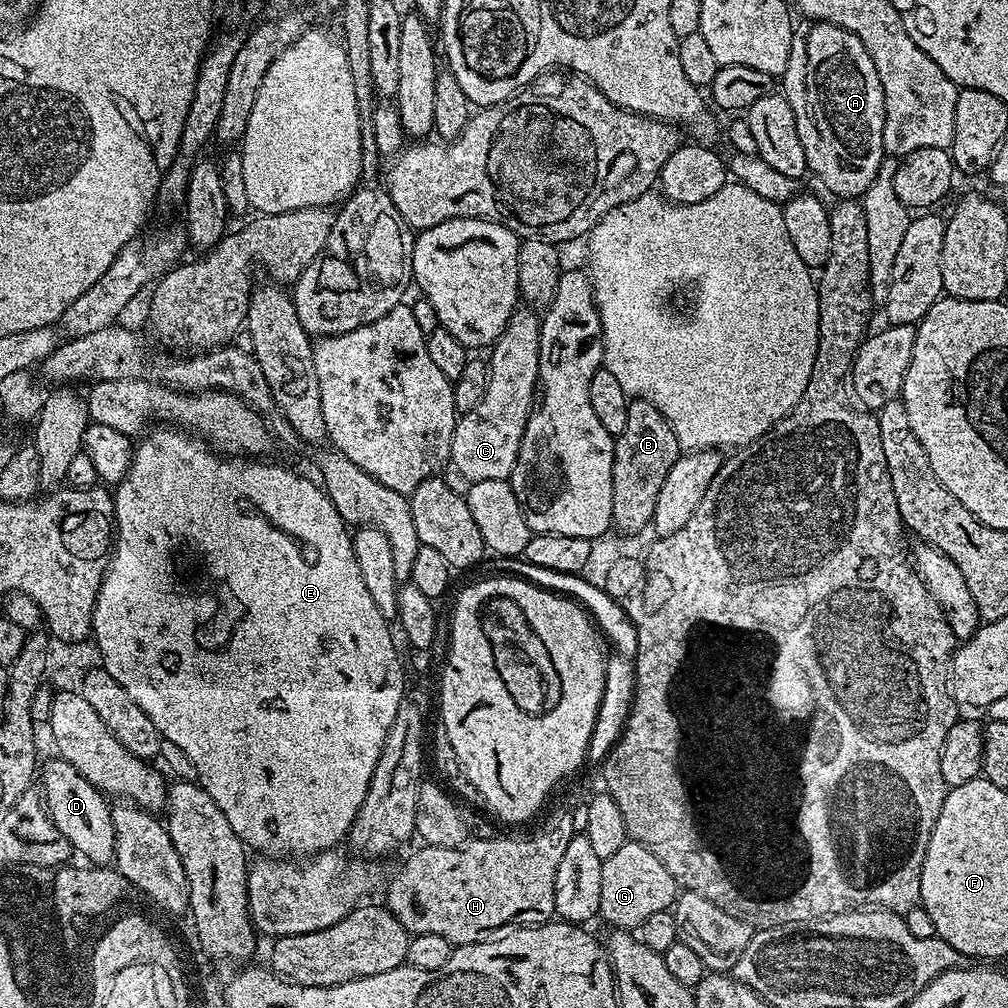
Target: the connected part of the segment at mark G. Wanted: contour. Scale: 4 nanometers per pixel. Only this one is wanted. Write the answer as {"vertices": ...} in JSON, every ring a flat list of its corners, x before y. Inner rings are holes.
{"vertices":[[625,842,622,850,617,850,606,858,602,866,602,902,599,919,612,924,616,930,636,930,650,914,667,912,673,907,678,895,676,879,654,858,649,848,635,842]]}

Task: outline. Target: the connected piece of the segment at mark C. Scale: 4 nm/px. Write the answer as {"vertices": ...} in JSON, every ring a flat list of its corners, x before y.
{"vertices":[[517,310,512,313,506,330,491,345,492,357,486,360,488,385,482,402,478,402,474,410,463,413,454,426,450,464,465,476,465,481,508,480,516,465,522,434,532,413,540,357,541,317,535,311,524,311,528,312]]}

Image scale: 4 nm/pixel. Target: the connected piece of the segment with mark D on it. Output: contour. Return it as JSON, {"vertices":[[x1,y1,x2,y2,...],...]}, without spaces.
{"vertices":[[53,758,43,761,44,788,42,796,46,801,46,812,50,823,72,844,73,853,85,856,87,863,92,866,108,866,116,858,116,838,114,836,114,822,112,808,103,792,99,792,94,785,86,782,70,762]]}

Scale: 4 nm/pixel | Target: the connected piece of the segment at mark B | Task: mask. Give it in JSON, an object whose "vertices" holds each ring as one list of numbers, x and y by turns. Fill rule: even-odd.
{"vertices":[[633,399,626,414,626,430,615,437,612,467,612,523,615,531,640,532,653,523,655,502,682,449,670,422,645,400]]}

